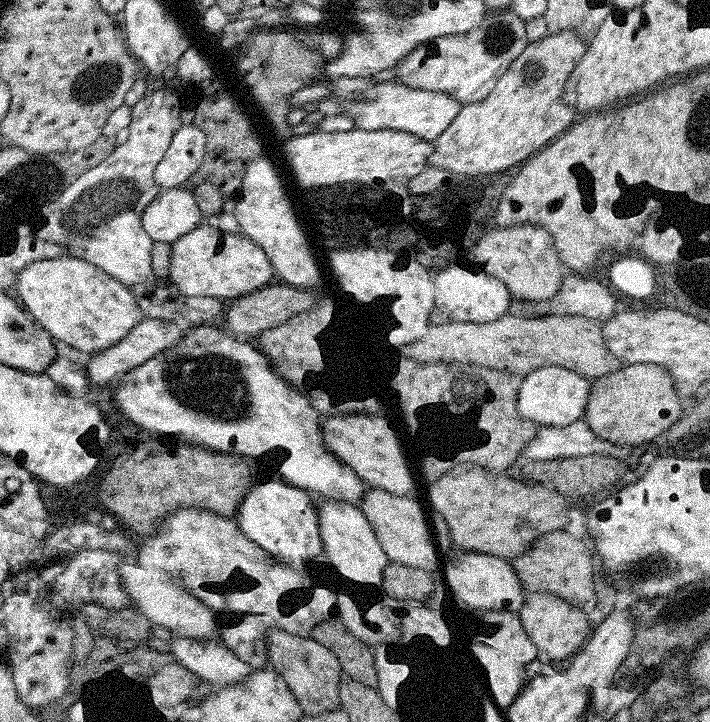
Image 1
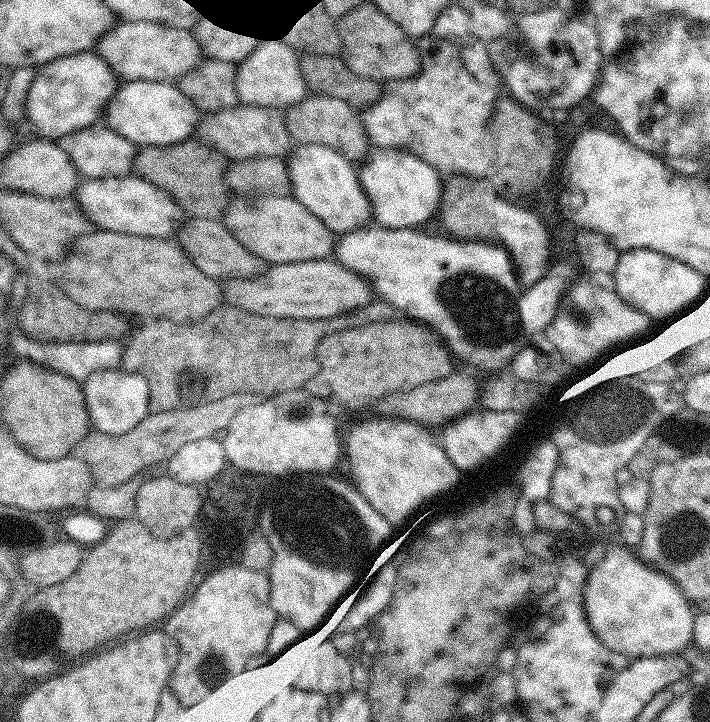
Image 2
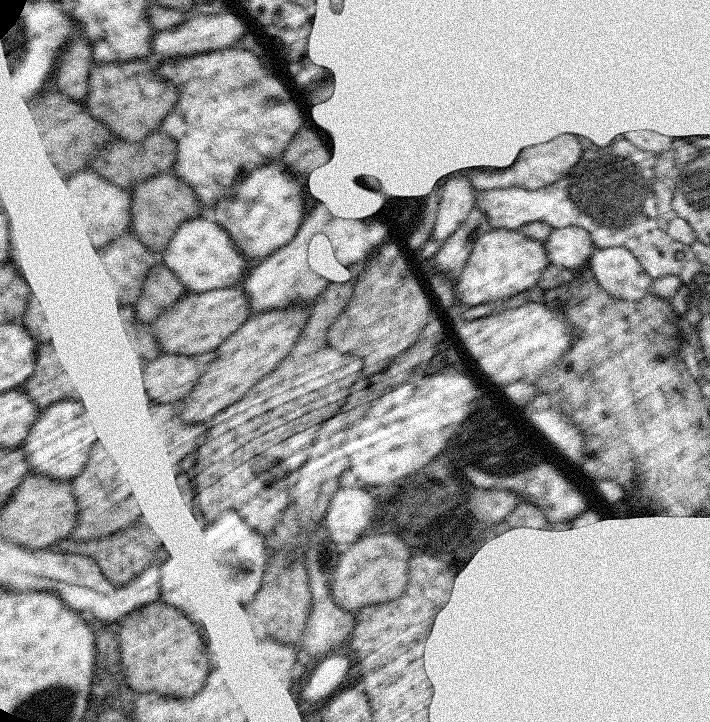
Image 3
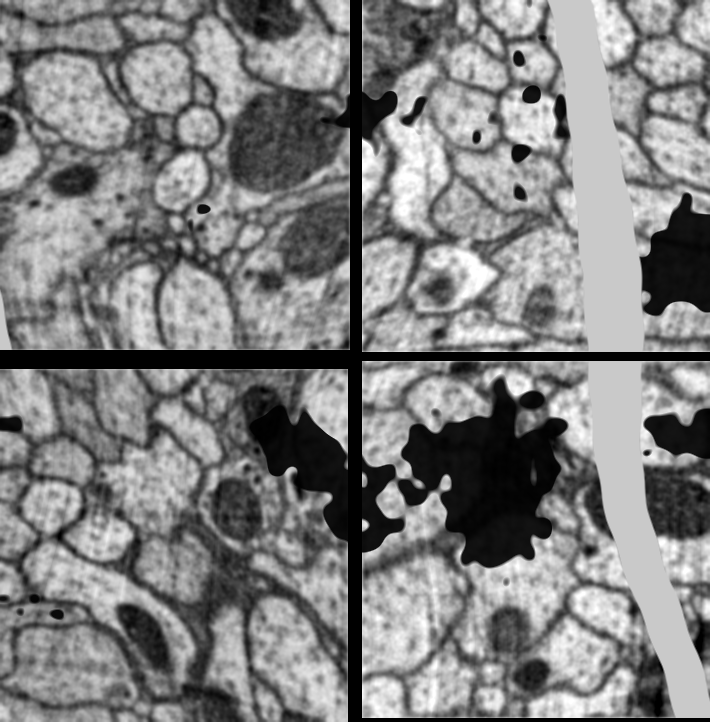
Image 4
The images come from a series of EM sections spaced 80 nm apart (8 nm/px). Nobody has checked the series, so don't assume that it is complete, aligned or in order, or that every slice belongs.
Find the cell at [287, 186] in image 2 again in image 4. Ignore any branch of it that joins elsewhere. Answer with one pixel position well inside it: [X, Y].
[4, 485]

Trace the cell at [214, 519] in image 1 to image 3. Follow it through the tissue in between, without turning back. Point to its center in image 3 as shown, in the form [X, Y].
[231, 91]

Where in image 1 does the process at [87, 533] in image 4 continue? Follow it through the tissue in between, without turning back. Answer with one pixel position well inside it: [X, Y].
[286, 521]

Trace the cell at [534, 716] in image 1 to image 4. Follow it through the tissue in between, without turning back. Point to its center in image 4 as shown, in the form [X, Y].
[516, 3]

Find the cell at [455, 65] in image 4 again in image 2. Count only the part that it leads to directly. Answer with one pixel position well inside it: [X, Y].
[39, 168]

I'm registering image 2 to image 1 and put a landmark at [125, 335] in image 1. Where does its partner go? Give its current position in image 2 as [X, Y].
[561, 314]

